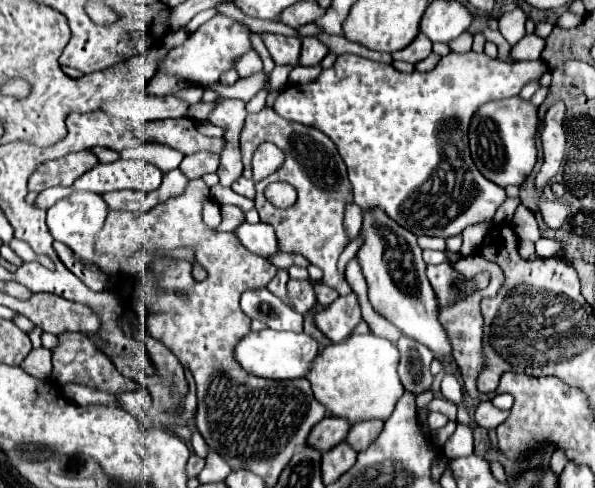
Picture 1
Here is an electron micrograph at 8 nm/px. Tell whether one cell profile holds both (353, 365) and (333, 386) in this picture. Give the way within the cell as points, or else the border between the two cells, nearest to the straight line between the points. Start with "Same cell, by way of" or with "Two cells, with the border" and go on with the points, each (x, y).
Same cell, by way of (327, 376)

